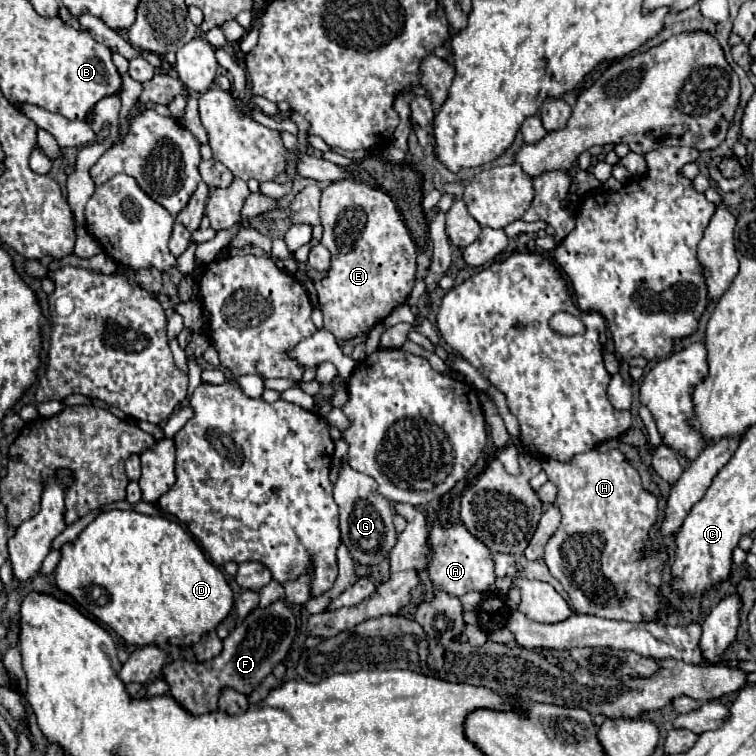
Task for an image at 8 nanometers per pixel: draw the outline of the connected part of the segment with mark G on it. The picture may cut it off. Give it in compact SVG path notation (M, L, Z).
M344 461L338 473L338 481L334 483L334 501L340 507L342 541L348 545L352 557L366 567L384 561L388 551L394 547L398 533L392 525L392 503L378 493L378 483L370 475L352 469Z

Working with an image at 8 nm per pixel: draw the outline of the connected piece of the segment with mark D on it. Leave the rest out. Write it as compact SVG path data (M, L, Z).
M106 511L98 515L74 543L62 545L62 559L56 567L56 585L80 607L112 627L124 641L144 645L194 645L204 633L214 631L232 611L234 595L222 571L206 559L192 535L168 517L150 517L128 511Z

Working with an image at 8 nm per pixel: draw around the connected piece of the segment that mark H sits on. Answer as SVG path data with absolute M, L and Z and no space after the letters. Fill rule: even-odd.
M592 449L588 453L578 453L570 461L544 459L542 469L548 479L558 487L556 503L566 503L566 517L562 517L562 525L552 535L546 545L544 561L550 573L562 583L566 589L572 607L578 615L596 615L616 621L656 621L656 615L672 615L676 609L672 603L660 593L662 573L668 565L668 551L652 549L644 557L642 549L650 545L650 531L658 521L658 499L654 493L642 487L638 471L626 461L622 451L598 451Z

